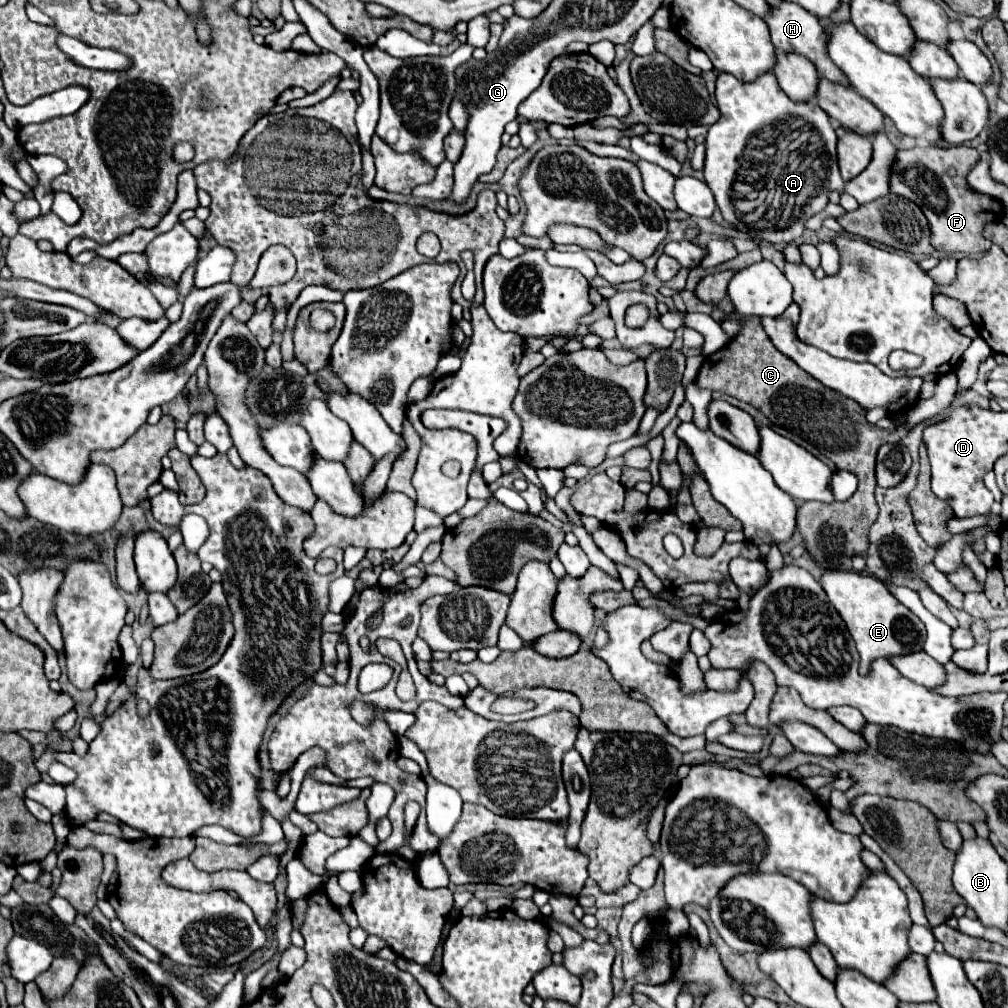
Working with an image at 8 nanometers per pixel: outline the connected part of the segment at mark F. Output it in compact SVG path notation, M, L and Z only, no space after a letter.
M967 146L953 148L911 148L897 150L891 166L889 188L891 192L913 200L929 220L931 244L935 250L975 254L985 250L985 238L981 236L985 222L997 222L1003 218L1003 204L991 196L967 188L967 172L979 160L979 152Z

